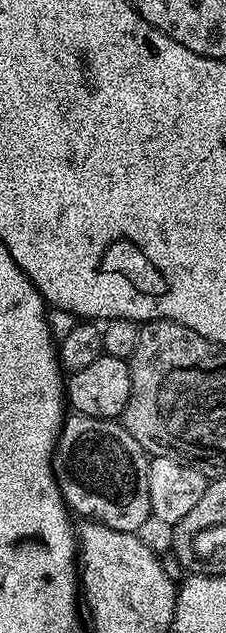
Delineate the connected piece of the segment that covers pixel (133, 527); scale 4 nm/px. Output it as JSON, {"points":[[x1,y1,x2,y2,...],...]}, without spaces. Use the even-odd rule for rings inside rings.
{"points":[[73,413,65,417,52,452,52,472,65,507,84,520,101,522,118,532,143,531,152,518,148,487,149,455,119,421]]}

